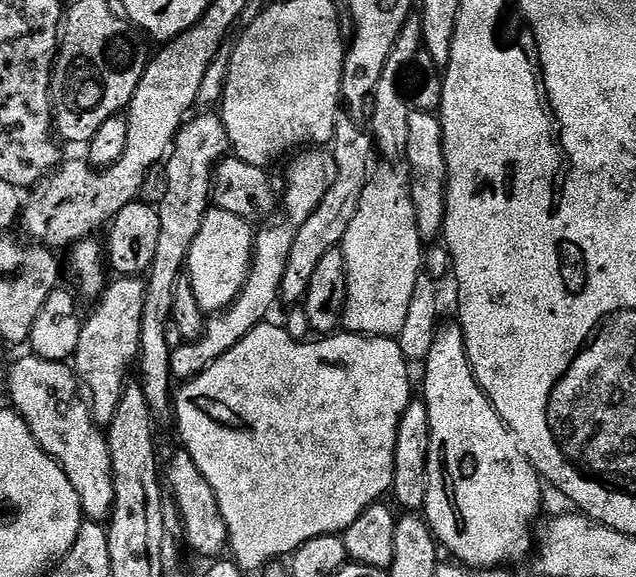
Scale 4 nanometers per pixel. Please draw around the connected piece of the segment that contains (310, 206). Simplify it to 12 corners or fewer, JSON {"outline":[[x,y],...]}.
{"outline":[[299,150],[280,214],[257,228],[240,293],[171,350],[175,380],[204,373],[279,302],[300,225],[336,177],[333,150]]}

